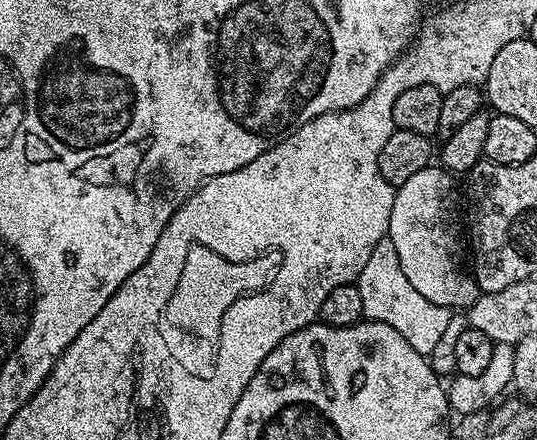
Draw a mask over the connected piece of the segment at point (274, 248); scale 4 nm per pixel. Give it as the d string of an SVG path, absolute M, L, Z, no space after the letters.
M190 240L186 252L182 252L182 268L178 268L178 274L184 276L170 304L170 318L180 326L214 334L224 306L228 306L238 292L262 294L278 278L281 268L286 268L286 248L282 248L282 244L266 244L266 248L258 248L254 256L234 260L234 256L226 256L226 252L218 252L218 248L202 244L202 240Z

